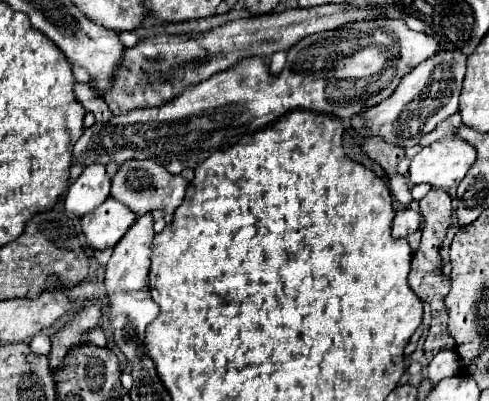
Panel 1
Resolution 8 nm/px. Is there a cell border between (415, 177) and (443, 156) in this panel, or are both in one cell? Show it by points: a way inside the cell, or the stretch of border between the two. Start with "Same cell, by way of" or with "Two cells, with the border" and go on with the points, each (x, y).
Same cell, by way of (431, 169)

